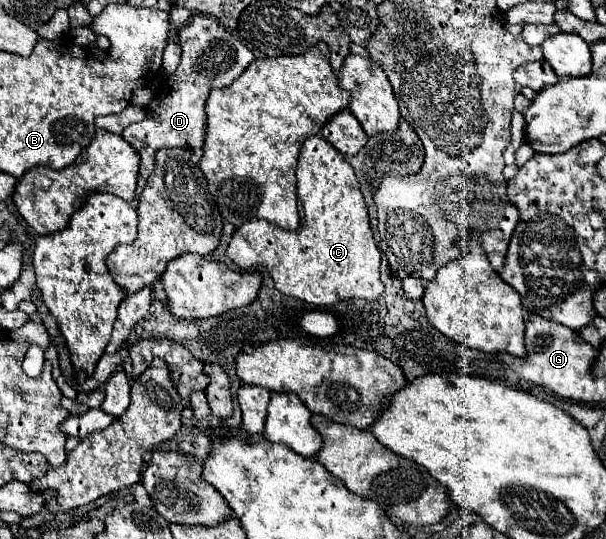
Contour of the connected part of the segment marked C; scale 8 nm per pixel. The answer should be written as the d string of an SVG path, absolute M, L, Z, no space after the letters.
M312 135L304 141L302 153L298 159L298 213L300 227L296 231L284 231L266 220L252 219L244 223L232 235L230 247L226 255L242 269L266 267L272 275L276 289L288 297L302 299L310 305L334 305L340 299L366 299L374 301L384 293L384 285L380 281L380 251L374 243L374 235L370 229L370 217L366 211L366 203L362 199L356 175L340 151L336 151L324 137Z

